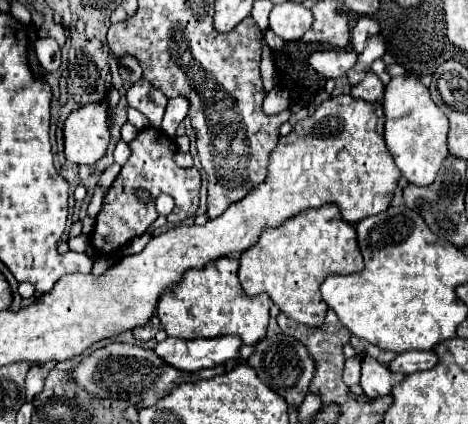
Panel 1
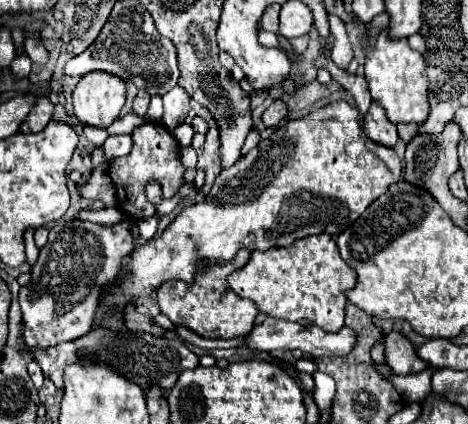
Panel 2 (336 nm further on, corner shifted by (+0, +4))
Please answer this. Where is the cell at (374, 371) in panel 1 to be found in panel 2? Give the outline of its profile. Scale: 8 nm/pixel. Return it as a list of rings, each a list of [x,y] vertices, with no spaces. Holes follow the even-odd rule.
[[[391,331],[385,337],[385,357],[395,375],[409,375],[427,369],[427,363],[419,359],[415,345],[407,341],[407,337],[403,337],[399,331]]]

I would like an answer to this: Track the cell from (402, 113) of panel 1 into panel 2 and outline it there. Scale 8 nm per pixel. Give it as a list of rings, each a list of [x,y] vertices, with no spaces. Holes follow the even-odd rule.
[[[383,27],[371,45],[367,41],[367,35],[363,35],[363,75],[367,79],[371,97],[377,105],[381,105],[391,119],[391,123],[423,123],[429,115],[429,99],[427,99],[427,73],[425,73],[425,59],[419,51],[411,49],[407,39],[403,41],[391,41],[387,37],[387,27]]]

